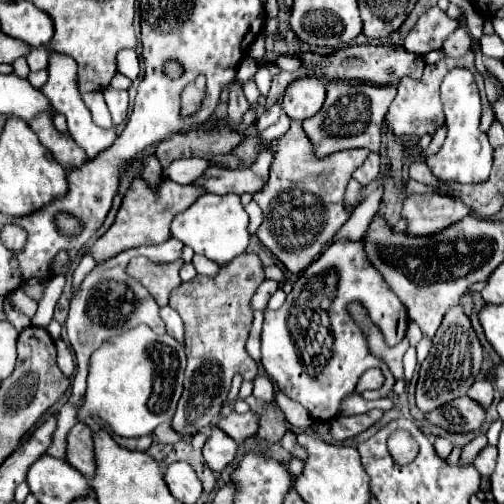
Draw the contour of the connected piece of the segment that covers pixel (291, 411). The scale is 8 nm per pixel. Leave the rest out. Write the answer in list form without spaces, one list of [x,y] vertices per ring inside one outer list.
[[[277,391],[275,395],[275,401],[277,405],[283,409],[287,421],[291,423],[291,427],[295,427],[297,431],[303,431],[303,429],[309,429],[311,425],[311,417],[307,415],[307,411],[293,399],[287,399],[287,395],[283,391]]]

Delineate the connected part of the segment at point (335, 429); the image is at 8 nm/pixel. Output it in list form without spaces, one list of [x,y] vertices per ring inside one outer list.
[[[369,411],[363,415],[355,415],[355,417],[335,417],[331,421],[331,435],[337,441],[357,437],[359,433],[363,433],[365,429],[375,425],[381,417],[383,417],[383,411]]]

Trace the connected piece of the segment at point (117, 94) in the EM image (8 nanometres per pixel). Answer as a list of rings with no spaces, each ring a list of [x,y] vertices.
[[[105,87],[103,89],[103,97],[105,97],[105,103],[107,103],[109,111],[111,111],[113,123],[115,125],[123,123],[125,117],[127,117],[127,107],[129,107],[129,95],[127,95],[127,91]]]

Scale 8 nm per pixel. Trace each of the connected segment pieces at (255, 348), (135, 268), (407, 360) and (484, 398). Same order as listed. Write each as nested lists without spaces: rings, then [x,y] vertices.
[[[254,311],[253,323],[251,325],[251,337],[247,341],[247,353],[251,357],[255,357],[257,362],[261,360],[261,330],[263,325],[264,315],[263,311]]]
[[[135,257],[127,265],[127,275],[143,283],[143,287],[163,307],[169,301],[169,293],[181,285],[181,277],[179,277],[181,265],[183,265],[181,259],[167,265],[155,265],[145,257]]]
[[[410,346],[403,357],[404,378],[410,381],[413,377],[415,369],[417,368],[417,354],[416,348]]]
[[[477,379],[471,389],[467,391],[467,397],[473,399],[477,405],[481,405],[483,409],[487,409],[493,401],[495,401],[495,393],[493,390],[493,385],[485,379]]]

